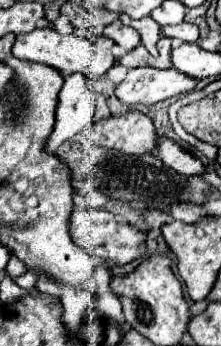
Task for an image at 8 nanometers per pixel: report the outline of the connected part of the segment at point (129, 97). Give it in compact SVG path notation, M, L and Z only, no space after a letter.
M136 67L128 69L126 79L116 85L116 97L126 105L154 105L158 101L190 93L196 85L196 79L180 75L172 69L154 69L154 67Z

